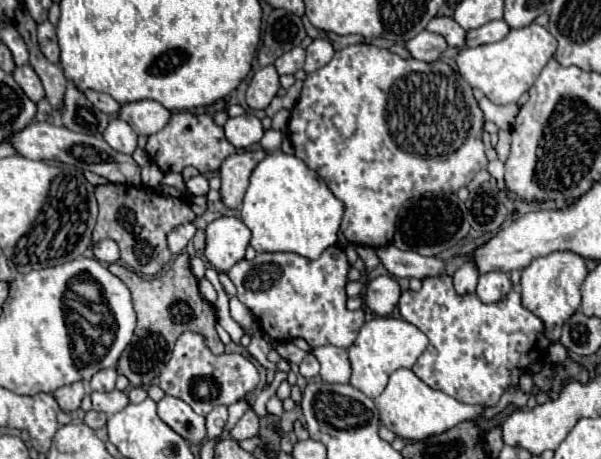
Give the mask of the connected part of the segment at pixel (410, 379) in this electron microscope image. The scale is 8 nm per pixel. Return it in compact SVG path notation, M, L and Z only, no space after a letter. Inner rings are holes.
M410 369L394 371L390 375L386 389L374 399L374 403L380 413L382 425L386 425L398 437L410 439L410 441L420 441L430 435L444 433L452 427L456 427L458 423L468 421L468 419L476 419L484 413L484 405L462 405L456 399L452 399L450 395L430 389Z

